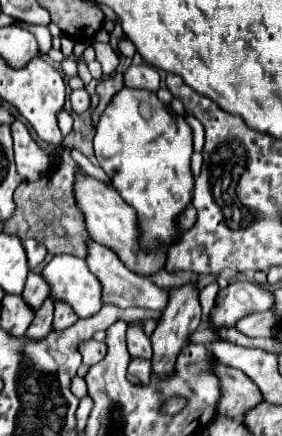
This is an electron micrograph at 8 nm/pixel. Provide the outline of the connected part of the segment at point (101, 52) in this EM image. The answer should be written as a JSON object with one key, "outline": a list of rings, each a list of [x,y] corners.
{"outline":[[[92,42],[92,46],[96,50],[96,60],[102,64],[102,74],[110,76],[118,68],[118,54],[110,48],[110,44]]]}

